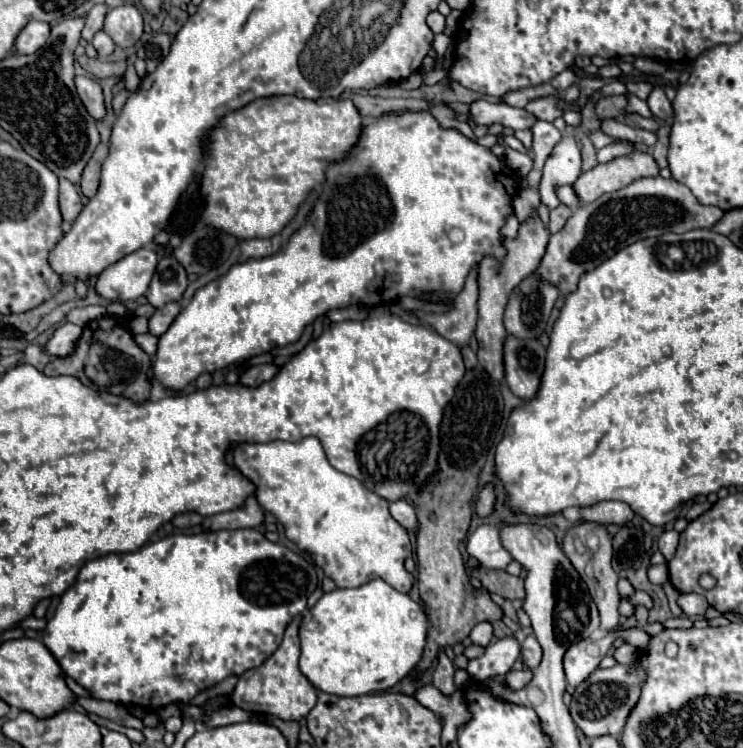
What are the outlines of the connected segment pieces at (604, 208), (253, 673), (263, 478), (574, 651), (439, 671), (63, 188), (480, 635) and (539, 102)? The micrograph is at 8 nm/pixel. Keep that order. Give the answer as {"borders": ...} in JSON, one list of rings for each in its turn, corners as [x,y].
{"borders":[[[[639,179],[619,191],[607,193],[597,201],[575,209],[567,225],[559,233],[551,235],[547,251],[533,277],[539,281],[549,281],[563,295],[567,295],[577,289],[581,275],[593,271],[601,261],[613,257],[619,249],[625,249],[639,239],[659,237],[665,233],[711,229],[721,221],[723,215],[725,211],[715,205],[701,205],[691,189],[675,179]]],[[[299,619],[291,621],[291,625],[285,631],[285,637],[279,645],[279,649],[259,667],[249,669],[243,673],[231,693],[231,703],[249,711],[249,713],[259,713],[259,715],[277,715],[281,719],[301,719],[305,717],[317,703],[317,689],[303,677],[299,671]]],[[[305,437],[305,439],[297,441],[297,443],[293,443],[293,441],[271,441],[271,443],[263,443],[263,445],[239,445],[239,447],[235,449],[235,465],[239,467],[239,471],[241,471],[247,479],[251,479],[251,481],[257,485],[257,493],[255,493],[255,495],[257,495],[257,501],[261,503],[261,507],[263,507],[265,511],[273,513],[273,515],[285,525],[287,537],[289,537],[301,551],[307,551],[307,553],[313,557],[315,565],[321,567],[321,569],[325,571],[325,575],[331,577],[331,579],[337,583],[337,587],[359,587],[359,585],[365,585],[365,583],[371,581],[371,579],[381,577],[381,579],[385,579],[391,587],[395,587],[395,589],[401,591],[401,593],[409,593],[409,591],[411,591],[411,587],[413,587],[413,575],[405,571],[405,559],[413,553],[409,533],[391,517],[391,513],[389,513],[389,503],[387,503],[387,501],[383,501],[379,495],[371,493],[369,489],[363,489],[363,485],[359,485],[359,481],[355,481],[353,477],[337,471],[337,469],[327,461],[327,457],[325,457],[325,453],[323,453],[323,447],[321,447],[321,443],[319,443],[317,437]]],[[[609,633],[599,641],[593,639],[583,639],[575,645],[571,645],[563,657],[563,665],[565,665],[565,675],[567,675],[567,683],[577,687],[583,681],[589,679],[589,675],[593,671],[599,669],[601,659],[607,655],[609,647],[613,645],[615,635]]],[[[443,648],[437,659],[437,669],[433,673],[433,685],[445,695],[457,691],[455,685],[453,685],[453,671],[455,671],[455,665],[449,661],[449,657],[445,655],[445,649]]],[[[59,179],[59,207],[61,207],[63,221],[69,221],[69,223],[77,219],[83,207],[75,185],[71,185],[67,179]]],[[[481,621],[481,623],[477,623],[477,625],[473,627],[469,639],[471,639],[473,645],[487,647],[487,645],[491,643],[491,639],[493,639],[493,625],[491,625],[489,621]]],[[[541,97],[531,101],[531,105],[525,107],[529,113],[533,113],[537,119],[543,121],[555,121],[557,117],[561,117],[561,109],[557,107],[557,97]]]]}

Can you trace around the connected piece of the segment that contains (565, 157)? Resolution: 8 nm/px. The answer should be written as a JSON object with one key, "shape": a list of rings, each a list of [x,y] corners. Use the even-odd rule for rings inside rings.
{"shape":[[[563,137],[551,157],[547,159],[543,168],[543,181],[541,181],[541,202],[547,209],[555,209],[560,201],[555,195],[554,187],[557,185],[573,185],[577,177],[583,173],[581,169],[581,151],[573,137]]]}

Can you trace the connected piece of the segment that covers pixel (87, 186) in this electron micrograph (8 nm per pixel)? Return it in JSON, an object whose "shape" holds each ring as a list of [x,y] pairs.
{"shape":[[[99,143],[93,157],[89,159],[85,171],[83,171],[83,177],[81,177],[81,191],[85,197],[95,197],[97,193],[97,187],[99,187],[99,175],[101,175],[101,165],[107,157],[107,145]]]}

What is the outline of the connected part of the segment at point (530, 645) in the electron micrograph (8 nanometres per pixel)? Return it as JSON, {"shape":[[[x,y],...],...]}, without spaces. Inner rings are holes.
{"shape":[[[527,635],[527,639],[521,643],[521,657],[529,669],[535,669],[541,663],[541,645],[537,643],[535,635]]]}

